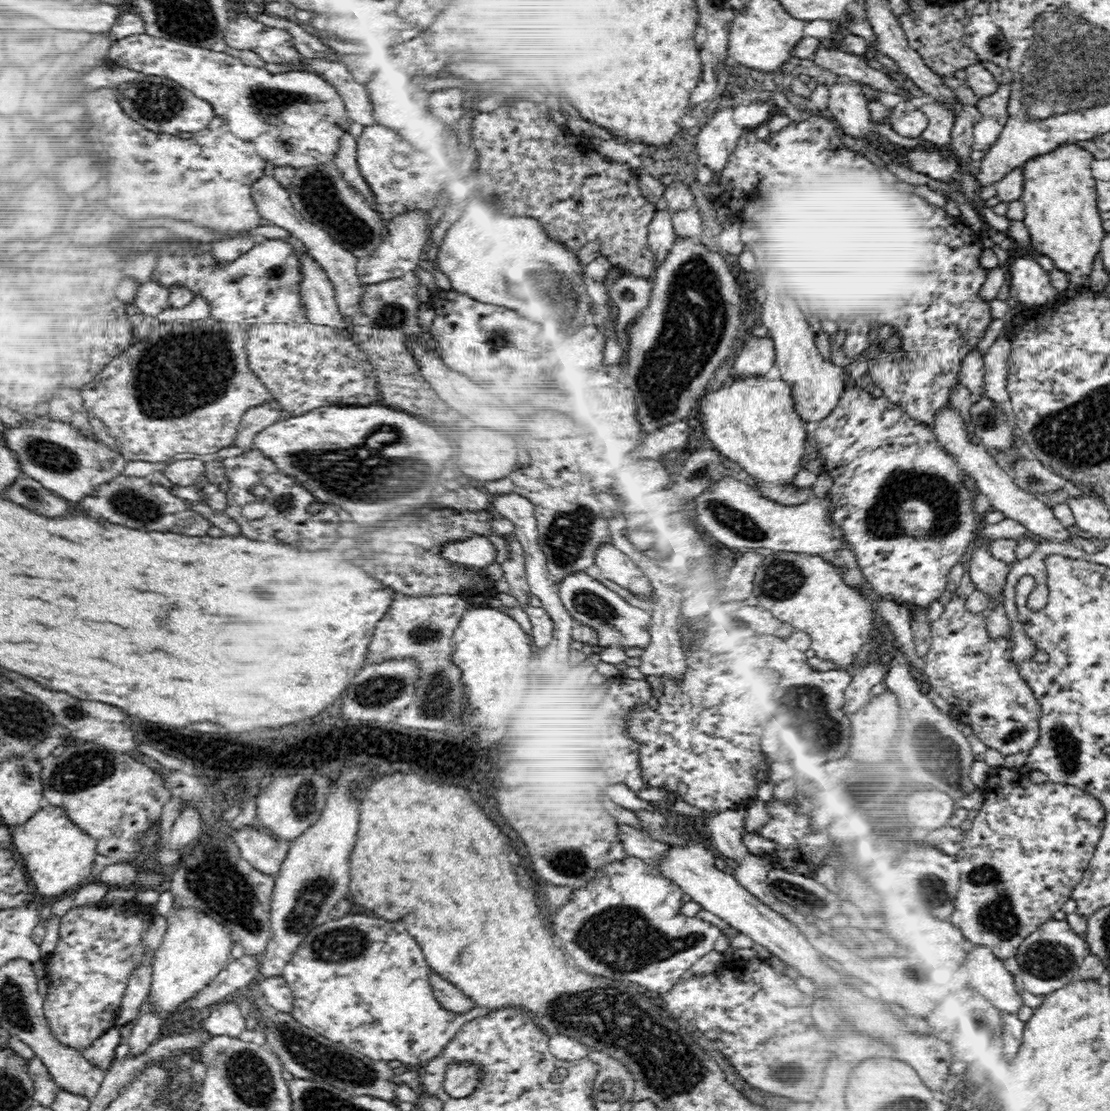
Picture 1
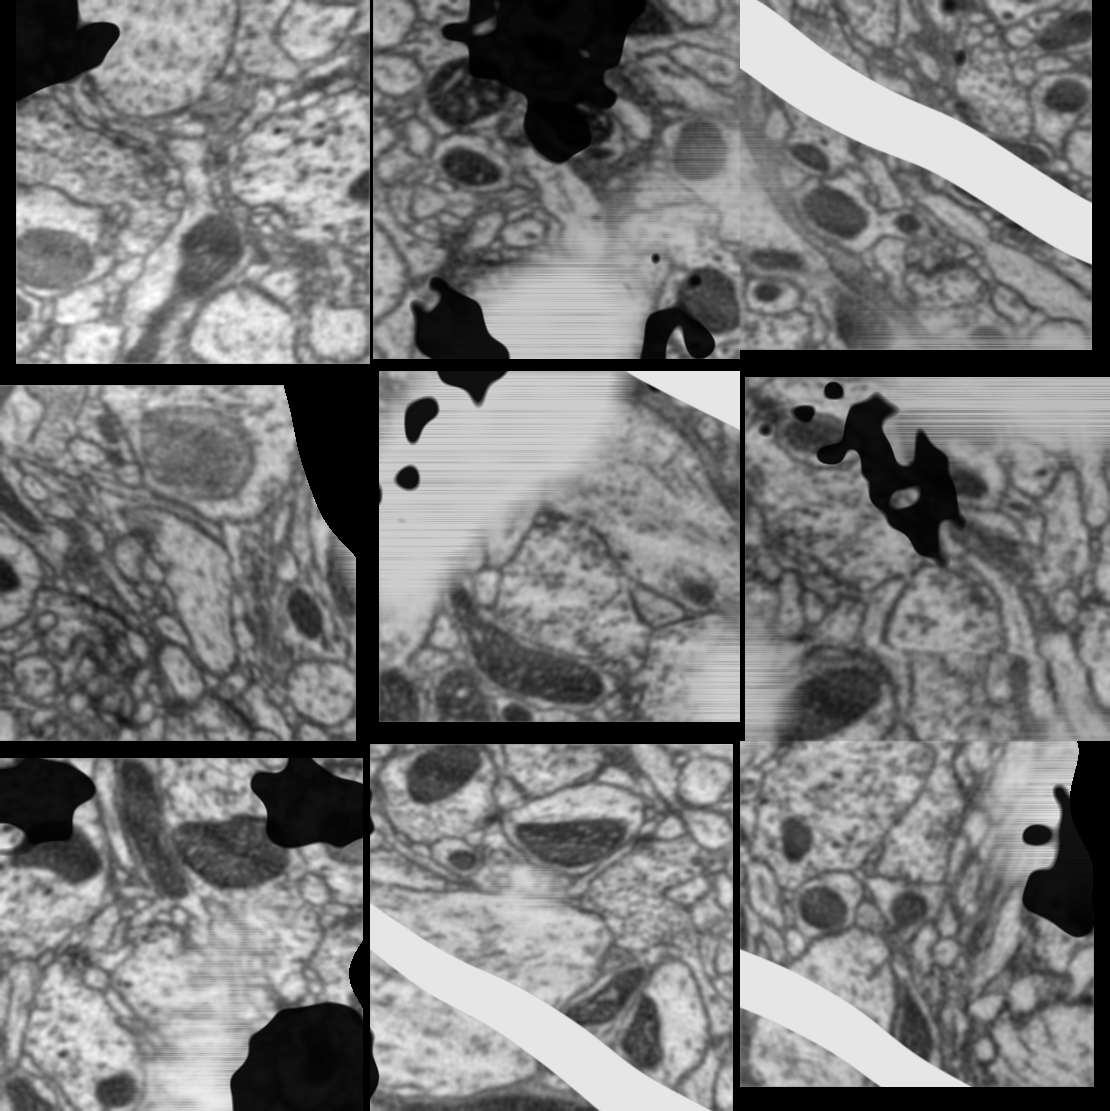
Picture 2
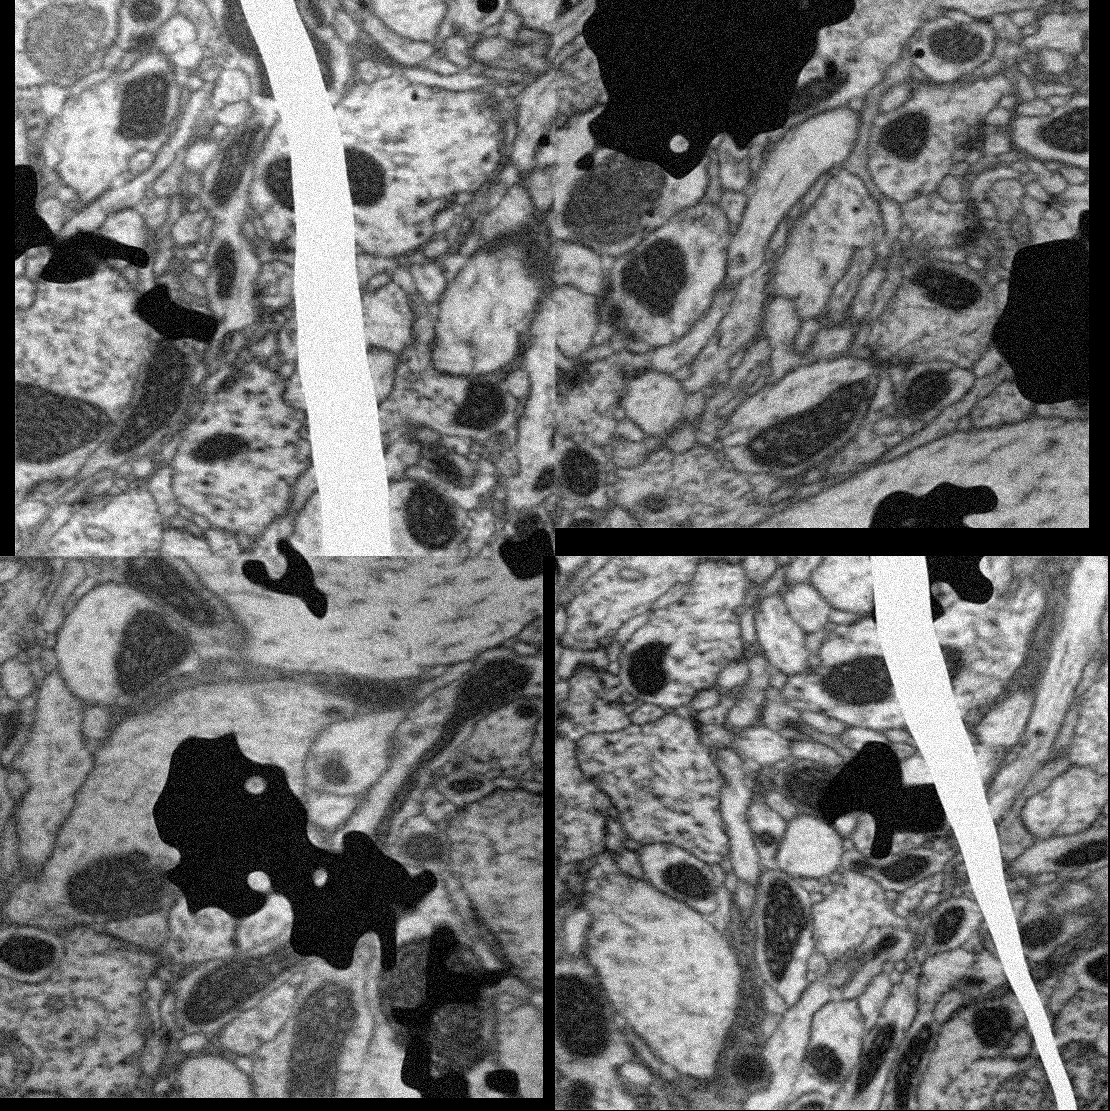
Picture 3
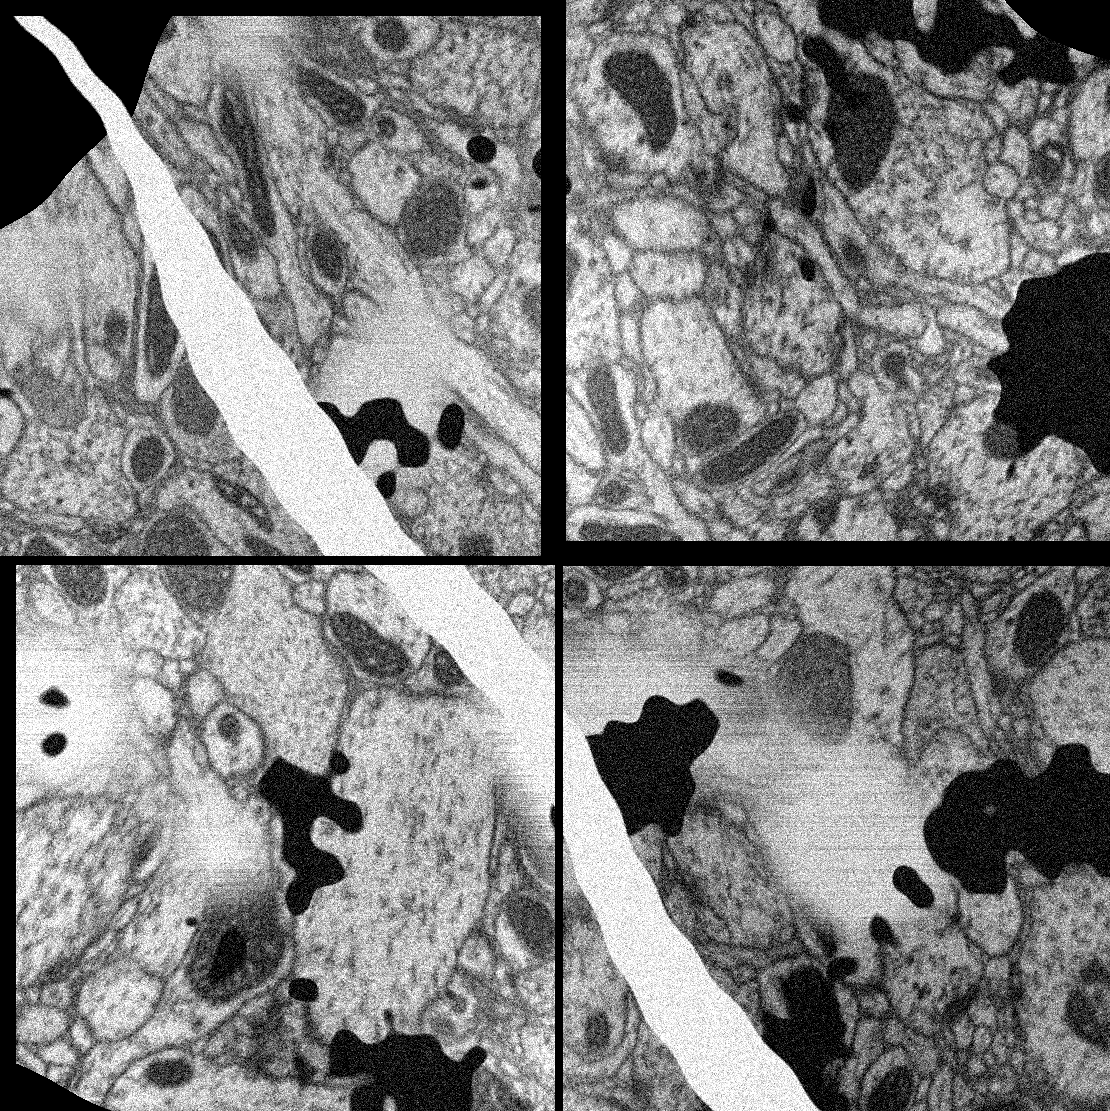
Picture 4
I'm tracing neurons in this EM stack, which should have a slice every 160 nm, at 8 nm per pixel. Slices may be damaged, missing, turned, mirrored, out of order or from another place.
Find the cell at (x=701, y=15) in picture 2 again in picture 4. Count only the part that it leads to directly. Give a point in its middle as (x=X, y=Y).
(x=838, y=684)

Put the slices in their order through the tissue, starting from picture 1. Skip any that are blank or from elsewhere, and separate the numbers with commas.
1, 2, 3, 4

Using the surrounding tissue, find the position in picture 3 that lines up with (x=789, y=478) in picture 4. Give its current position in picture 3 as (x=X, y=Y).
(x=448, y=395)

